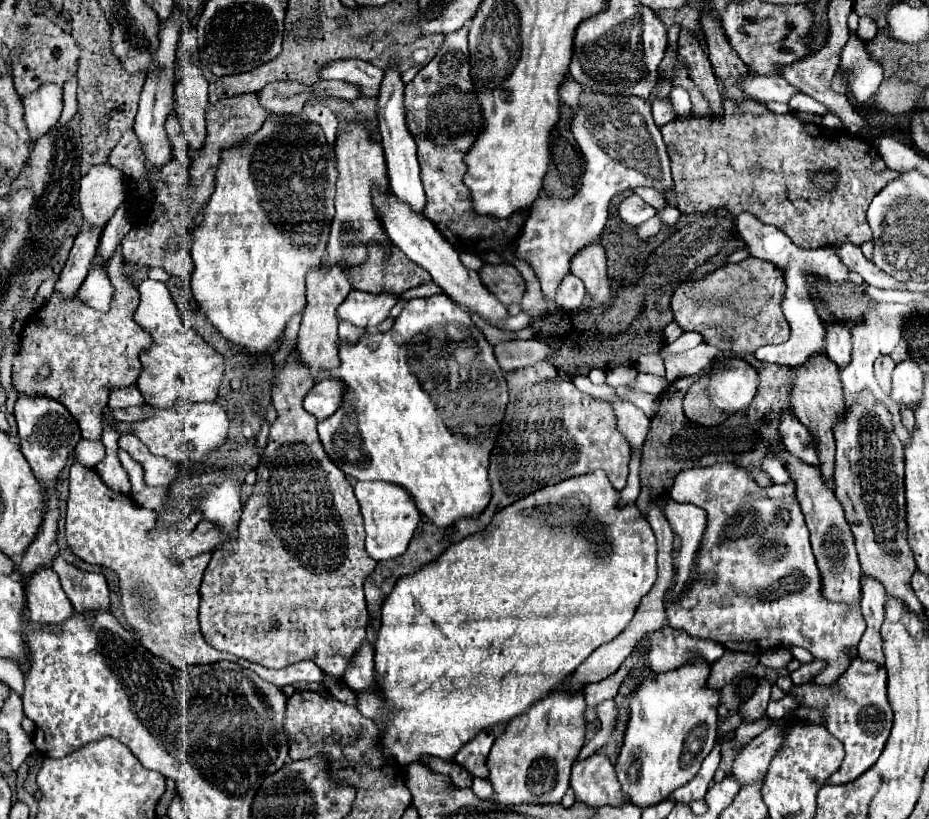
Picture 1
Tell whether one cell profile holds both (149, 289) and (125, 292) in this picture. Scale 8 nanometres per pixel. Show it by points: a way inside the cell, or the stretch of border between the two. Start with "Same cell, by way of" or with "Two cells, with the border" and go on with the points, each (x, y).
Two cells, with the border (151, 344), (150, 333), (143, 331), (142, 327), (139, 327), (133, 319), (135, 309), (138, 308), (139, 304), (137, 287)

